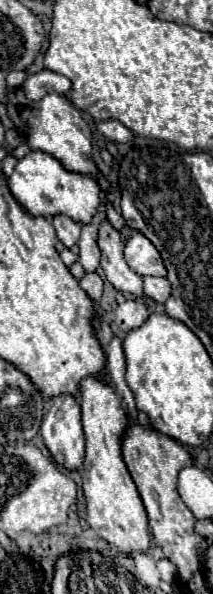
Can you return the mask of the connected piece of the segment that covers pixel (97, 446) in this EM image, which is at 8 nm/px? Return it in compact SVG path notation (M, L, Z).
M86 378L80 386L82 404L82 426L86 436L86 458L82 474L82 490L86 500L86 522L88 526L108 544L118 548L124 556L132 552L146 552L150 548L150 530L144 504L128 474L122 460L120 440L128 426L128 416L118 400L114 386L98 378Z

